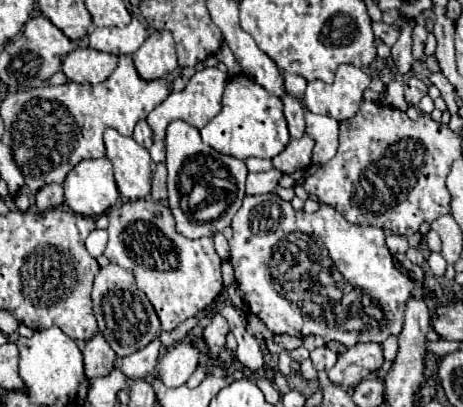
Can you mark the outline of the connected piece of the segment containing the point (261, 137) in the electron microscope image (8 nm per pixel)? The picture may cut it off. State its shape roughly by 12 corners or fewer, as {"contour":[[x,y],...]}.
{"contour":[[245,75],[201,139],[215,151],[273,159],[289,143],[283,103]]}

